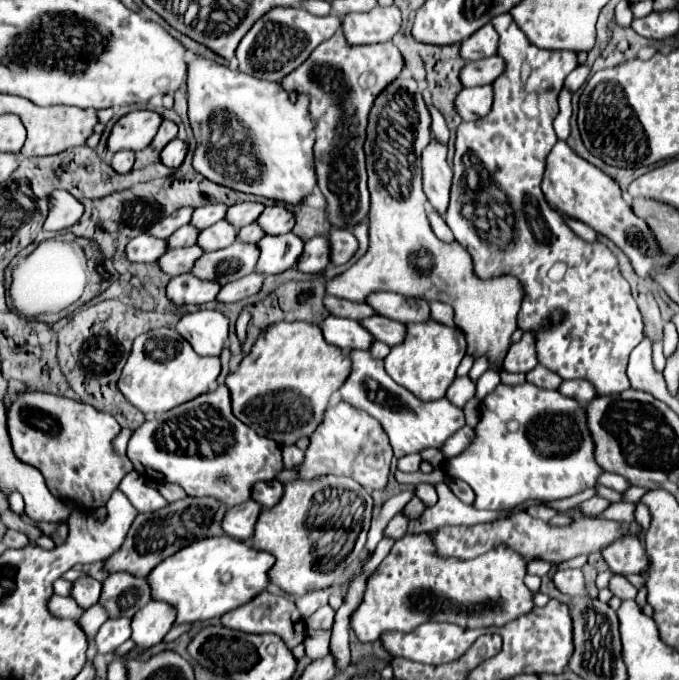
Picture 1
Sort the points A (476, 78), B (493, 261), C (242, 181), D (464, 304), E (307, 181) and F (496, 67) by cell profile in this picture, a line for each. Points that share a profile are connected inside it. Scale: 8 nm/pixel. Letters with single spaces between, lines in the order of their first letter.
A F
B
C E
D

